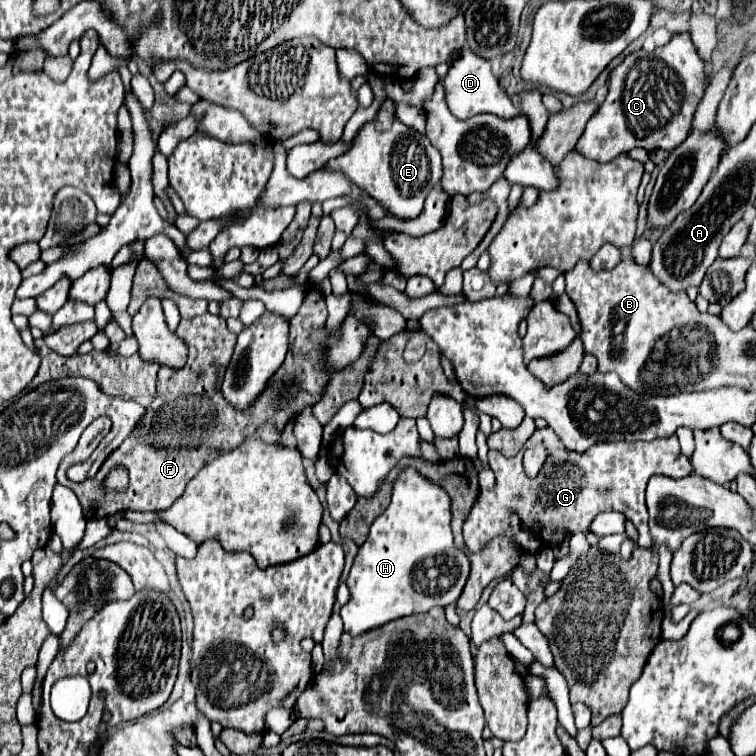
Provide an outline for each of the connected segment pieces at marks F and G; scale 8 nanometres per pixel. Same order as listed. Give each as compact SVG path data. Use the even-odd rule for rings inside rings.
M309 282L309 290L305 296L305 302L301 304L301 310L291 320L291 342L293 348L287 358L293 358L289 362L283 362L283 366L277 370L277 374L271 376L265 390L259 394L255 404L247 410L235 410L229 402L225 406L217 406L217 412L213 414L213 426L169 426L167 428L167 440L151 440L151 446L145 446L145 442L137 440L125 440L133 442L137 450L133 454L117 454L117 450L105 460L95 480L88 479L83 484L75 484L67 480L65 476L65 462L61 462L56 472L56 480L61 486L67 486L73 490L83 506L83 514L87 518L103 518L111 516L115 512L123 510L137 510L137 512L149 512L149 510L165 510L169 508L185 490L189 480L205 466L213 456L217 456L223 450L237 448L245 438L261 438L267 444L277 444L279 436L285 428L285 424L297 416L305 406L315 406L321 400L323 390L327 388L331 378L325 378L321 374L321 350L309 342L309 330L313 326L325 326L325 314L319 312L319 304L323 304L323 294L319 292L317 284ZM123 466L129 474L129 486L123 492L111 492L101 486L101 480L115 468Z
M675 434L653 442L597 444L583 454L569 454L559 468L555 466L553 470L543 470L535 480L525 476L521 462L523 452L513 458L505 458L503 454L489 450L489 466L495 472L497 482L493 490L481 490L469 518L465 520L463 536L471 552L479 552L495 536L509 536L521 550L535 554L539 548L549 544L551 530L563 528L569 534L589 534L589 524L593 518L611 510L623 510L638 530L638 545L653 548L645 506L645 488L649 478L653 474L685 478L691 472L691 462L681 452Z

